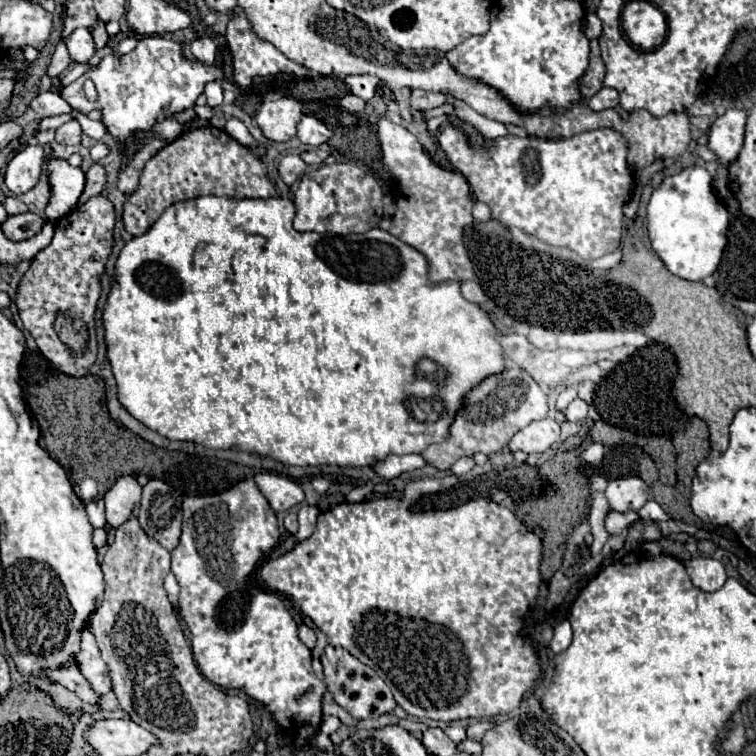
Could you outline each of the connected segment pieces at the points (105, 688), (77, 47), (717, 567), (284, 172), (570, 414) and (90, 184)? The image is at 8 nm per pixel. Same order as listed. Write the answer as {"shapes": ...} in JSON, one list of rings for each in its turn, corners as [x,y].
{"shapes":[[[[88,628],[82,630],[80,648],[82,650],[76,656],[76,666],[80,668],[80,672],[86,676],[86,680],[92,684],[92,688],[100,696],[108,694],[112,690],[112,682],[110,682],[110,676],[108,676],[108,666],[102,660],[98,644],[96,644],[96,638],[94,638],[94,634]]],[[[78,28],[68,38],[68,52],[74,62],[88,64],[96,52],[96,44],[92,38],[92,32],[88,28]]],[[[698,556],[698,558],[688,560],[686,570],[692,584],[704,592],[716,592],[726,582],[726,570],[722,562],[708,556]]],[[[288,154],[280,160],[280,166],[278,166],[278,172],[280,172],[280,178],[292,186],[302,174],[304,170],[308,168],[308,164],[298,156],[298,154]]],[[[574,398],[574,400],[568,404],[568,408],[566,408],[564,414],[566,414],[566,418],[568,418],[570,422],[580,422],[580,420],[586,418],[588,408],[590,408],[590,404],[588,404],[586,400],[582,400],[582,398]]],[[[96,162],[86,172],[86,188],[84,188],[82,196],[80,196],[80,204],[86,202],[92,196],[98,196],[104,190],[104,184],[106,184],[106,170],[104,170],[102,164]]]]}

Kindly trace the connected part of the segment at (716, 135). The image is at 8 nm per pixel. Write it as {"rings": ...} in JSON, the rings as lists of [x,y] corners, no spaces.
{"rings":[[[732,108],[726,110],[722,116],[718,116],[716,122],[712,124],[708,148],[718,156],[722,164],[730,164],[738,156],[744,140],[746,118],[748,118],[746,110]]]}

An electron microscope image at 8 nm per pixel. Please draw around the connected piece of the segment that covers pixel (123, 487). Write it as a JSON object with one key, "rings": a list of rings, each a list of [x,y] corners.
{"rings":[[[122,476],[106,492],[106,520],[110,526],[118,528],[122,522],[137,517],[140,510],[142,487],[134,476]]]}

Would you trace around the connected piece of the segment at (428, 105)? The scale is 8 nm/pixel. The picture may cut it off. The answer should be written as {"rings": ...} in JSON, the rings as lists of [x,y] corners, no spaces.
{"rings":[[[412,90],[410,106],[414,110],[432,110],[436,106],[442,106],[446,102],[446,96],[440,92],[424,92],[424,90]]]}

